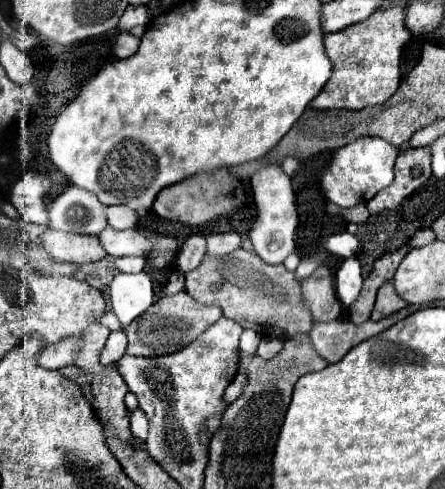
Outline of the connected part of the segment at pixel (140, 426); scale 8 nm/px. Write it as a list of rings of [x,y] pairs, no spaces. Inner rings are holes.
[[[135,409],[135,411],[131,411],[131,431],[133,431],[133,435],[135,437],[139,437],[141,441],[145,441],[147,439],[147,417],[145,417],[145,413],[141,411],[141,409]]]

